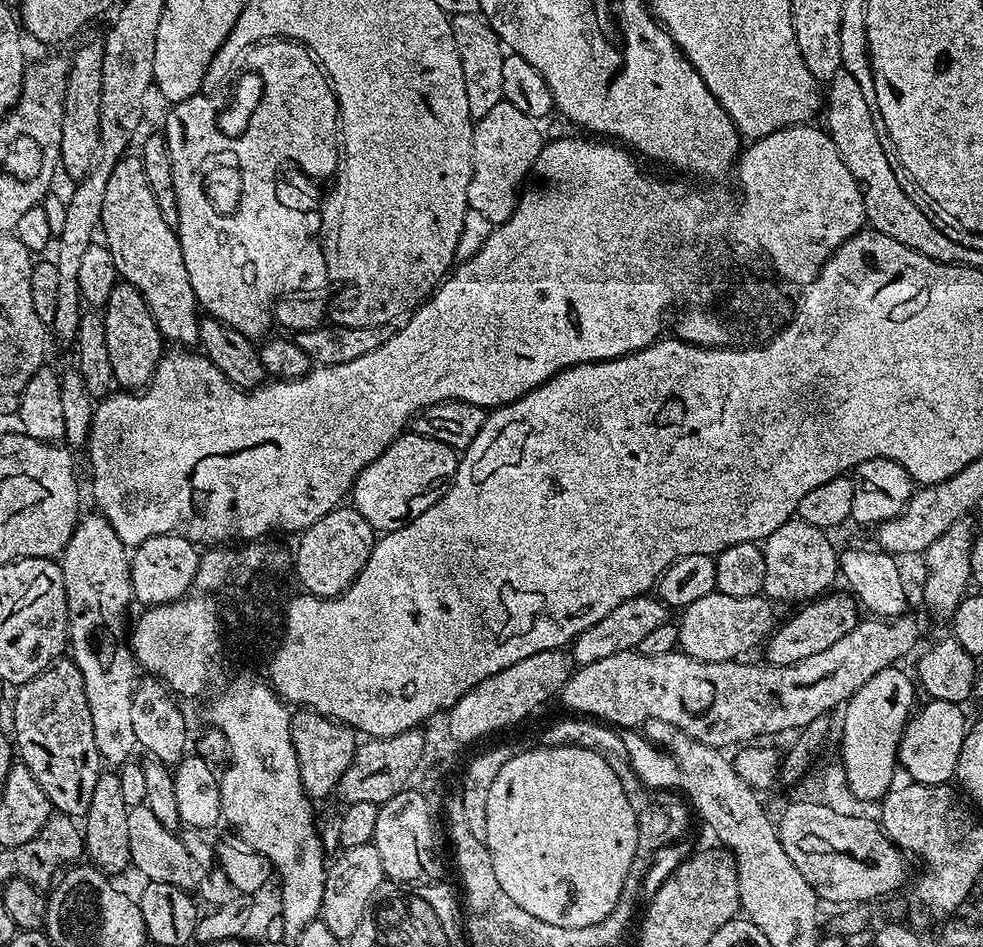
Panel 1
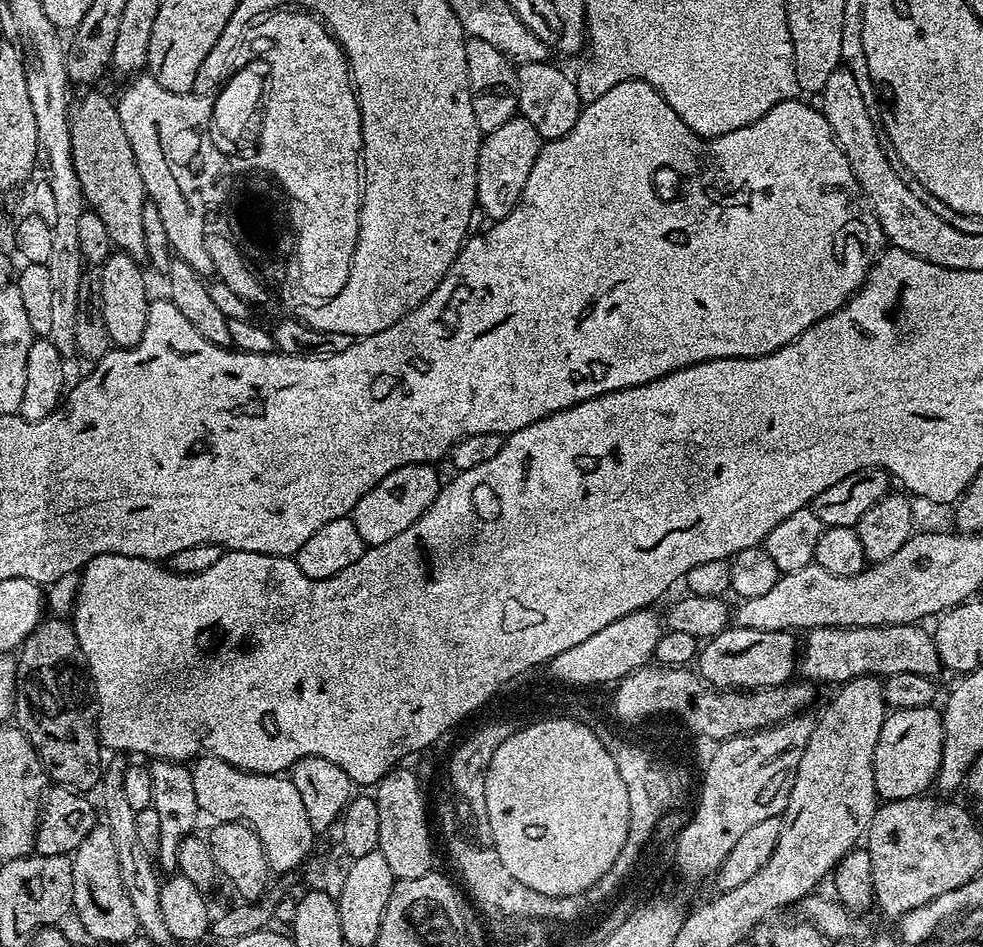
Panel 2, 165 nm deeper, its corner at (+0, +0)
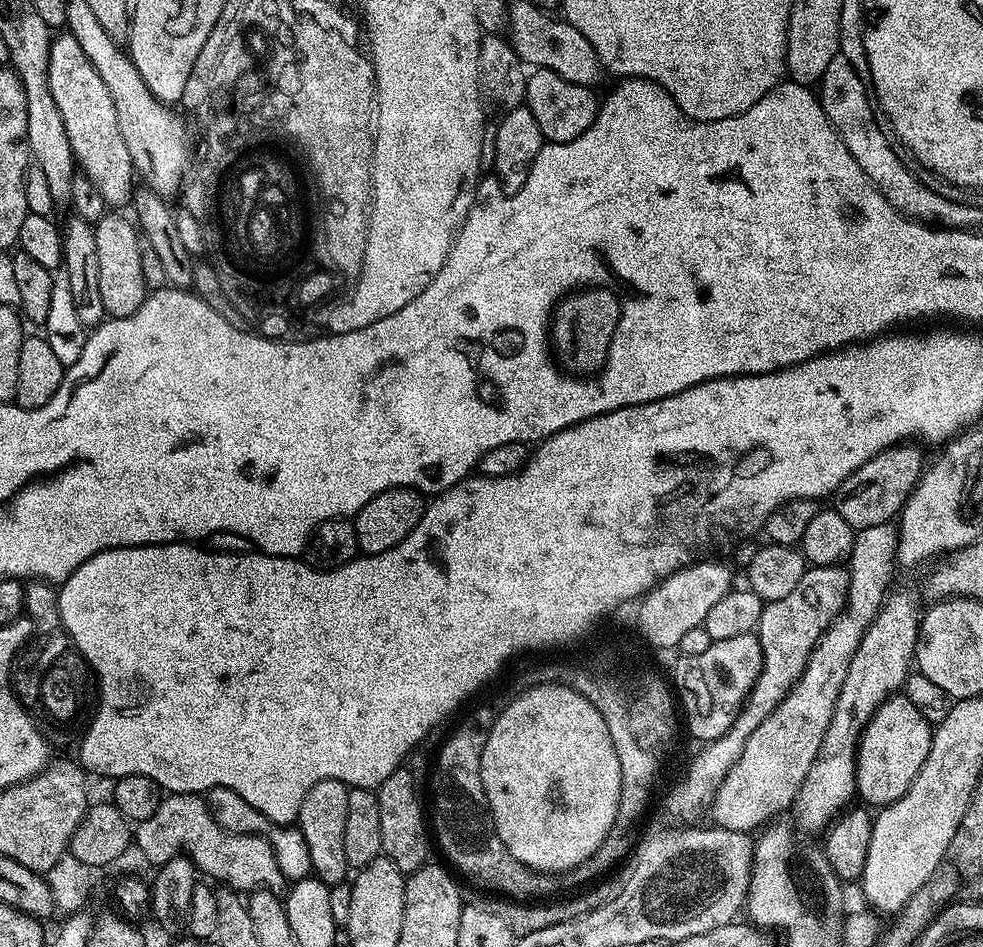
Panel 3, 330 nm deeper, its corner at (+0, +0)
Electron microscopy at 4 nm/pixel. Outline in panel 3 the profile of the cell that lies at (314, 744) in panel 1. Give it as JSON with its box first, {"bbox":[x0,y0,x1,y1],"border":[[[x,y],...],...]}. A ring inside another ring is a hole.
{"bbox":[298,780,350,882],"border":[[[318,780],[302,798],[298,827],[310,852],[315,875],[325,882],[340,880],[350,865],[346,858],[346,798],[349,785],[340,780]]]}

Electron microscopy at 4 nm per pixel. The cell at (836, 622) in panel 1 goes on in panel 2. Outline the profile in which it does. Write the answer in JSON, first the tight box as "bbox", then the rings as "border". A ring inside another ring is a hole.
{"bbox":[698,626,798,690],"border":[[[729,626],[701,647],[698,653],[699,675],[703,676],[712,687],[721,690],[776,688],[780,684],[789,683],[793,679],[792,671],[795,673],[798,668],[798,640],[795,640],[794,637],[792,632]]]}

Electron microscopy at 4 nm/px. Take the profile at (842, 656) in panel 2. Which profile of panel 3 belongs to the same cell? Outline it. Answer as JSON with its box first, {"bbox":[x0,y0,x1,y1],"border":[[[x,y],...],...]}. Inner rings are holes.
{"bbox":[664,564,848,822],"border":[[[817,564],[809,567],[803,574],[798,586],[786,598],[778,598],[765,603],[758,635],[762,646],[762,670],[750,690],[740,713],[734,718],[725,736],[707,741],[704,748],[688,764],[684,777],[673,786],[664,800],[664,808],[680,822],[696,822],[700,811],[712,803],[714,794],[726,778],[730,766],[742,754],[746,738],[758,730],[760,723],[774,711],[786,698],[786,694],[804,673],[806,662],[818,642],[818,638],[834,622],[834,618],[846,607],[848,594],[848,570],[840,564]]]}

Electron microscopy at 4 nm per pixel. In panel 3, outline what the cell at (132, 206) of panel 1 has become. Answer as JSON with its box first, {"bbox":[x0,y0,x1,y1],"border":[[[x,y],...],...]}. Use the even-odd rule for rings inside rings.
{"bbox":[49,34,134,210],"border":[[[67,34],[55,37],[50,46],[49,88],[58,106],[66,126],[66,135],[73,148],[73,158],[79,171],[98,186],[98,194],[102,194],[105,205],[112,210],[129,203],[134,195],[134,169],[130,150],[126,150],[126,141],[122,139],[122,130],[118,130],[118,114],[114,114],[114,98],[110,98],[110,90],[106,90],[106,82],[98,78],[98,70],[82,54],[82,46],[78,46],[78,38]]]}

